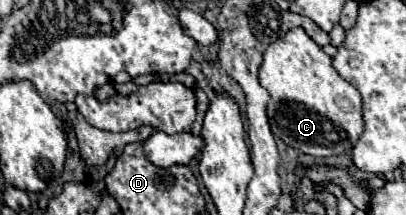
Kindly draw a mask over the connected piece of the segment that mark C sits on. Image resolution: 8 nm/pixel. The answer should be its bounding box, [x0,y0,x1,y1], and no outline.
[259,29,363,157]

